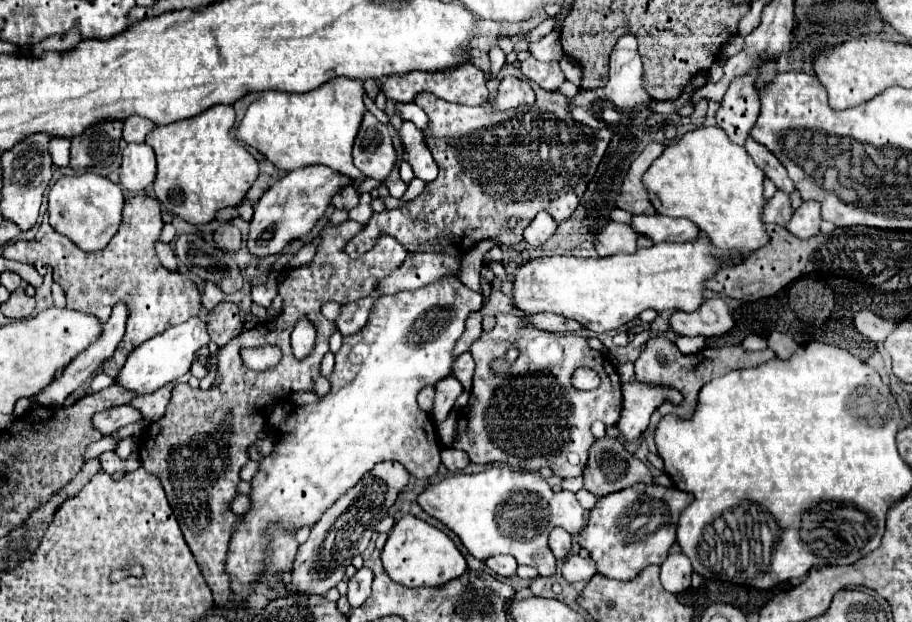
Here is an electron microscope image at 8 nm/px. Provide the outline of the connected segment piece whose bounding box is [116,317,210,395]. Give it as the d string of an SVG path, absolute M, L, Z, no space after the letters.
M192 317L186 323L174 325L174 327L166 329L164 333L152 337L150 341L144 341L138 349L134 349L130 353L128 361L124 363L124 367L120 369L116 383L122 385L124 389L130 389L136 395L154 393L160 387L164 387L166 383L174 383L180 377L184 377L190 371L190 365L196 359L198 349L208 347L208 343L210 343L210 337L206 331L206 323L198 317Z

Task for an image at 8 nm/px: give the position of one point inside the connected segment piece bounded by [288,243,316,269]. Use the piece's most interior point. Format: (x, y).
(306, 254)

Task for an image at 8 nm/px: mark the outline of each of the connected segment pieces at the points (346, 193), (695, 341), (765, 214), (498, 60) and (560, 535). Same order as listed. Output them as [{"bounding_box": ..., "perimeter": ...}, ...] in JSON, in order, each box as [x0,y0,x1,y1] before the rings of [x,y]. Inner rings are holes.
[{"bounding_box":[332,181,360,211],"perimeter":[[[348,181],[348,185],[344,185],[344,187],[336,193],[336,197],[332,199],[332,205],[334,205],[336,209],[346,209],[346,211],[350,211],[352,207],[356,207],[358,203],[360,203],[360,199],[358,199],[356,189],[352,187],[352,181]]]},{"bounding_box":[676,337,704,353],"perimeter":[[[676,337],[676,347],[680,353],[694,353],[704,349],[704,337]]]},{"bounding_box":[762,191,792,225],"perimeter":[[[776,191],[772,199],[766,201],[764,211],[762,211],[762,221],[764,223],[778,223],[786,225],[792,217],[792,207],[790,207],[790,197],[782,191]]]},{"bounding_box":[489,46,506,77],"perimeter":[[[493,46],[489,52],[489,59],[490,73],[495,77],[506,63],[506,56],[498,46]]]},{"bounding_box":[550,527,572,559],"perimeter":[[[562,527],[552,529],[552,533],[550,533],[550,549],[552,549],[556,559],[566,559],[566,555],[570,553],[570,543],[572,543],[570,533],[566,533]]]}]

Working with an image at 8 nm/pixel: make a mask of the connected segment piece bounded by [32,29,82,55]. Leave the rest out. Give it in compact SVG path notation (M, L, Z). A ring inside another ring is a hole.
M70 29L70 31L64 33L64 35L50 35L50 37L46 37L46 39L40 41L38 45L34 45L32 53L34 53L34 55L42 55L42 53L46 53L46 51L58 51L58 53L62 53L62 51L68 51L68 49L76 47L80 39L82 39L80 31L78 31L78 29Z

